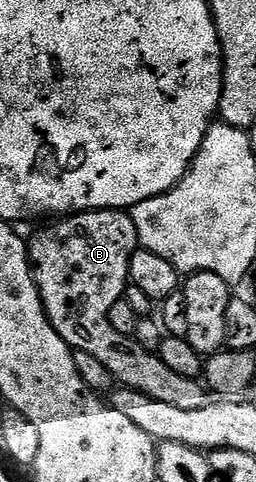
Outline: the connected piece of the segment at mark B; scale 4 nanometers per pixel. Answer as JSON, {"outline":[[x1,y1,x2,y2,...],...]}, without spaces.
{"outline":[[90,209,86,213,74,213,53,220,49,229,36,233,27,242,28,264,32,269,32,279,40,294,40,302,44,305,44,314,52,324,54,331,67,343,69,350,81,349,88,357,93,357,110,376,117,386,133,389,135,393,149,397,158,403,164,403,178,409,195,409,196,381,191,377,183,377,164,366,159,356,141,351,125,334,114,331,102,319,102,307,107,307,113,301,123,298,124,288,129,284,128,237,132,233,132,223,129,214,115,209]]}

